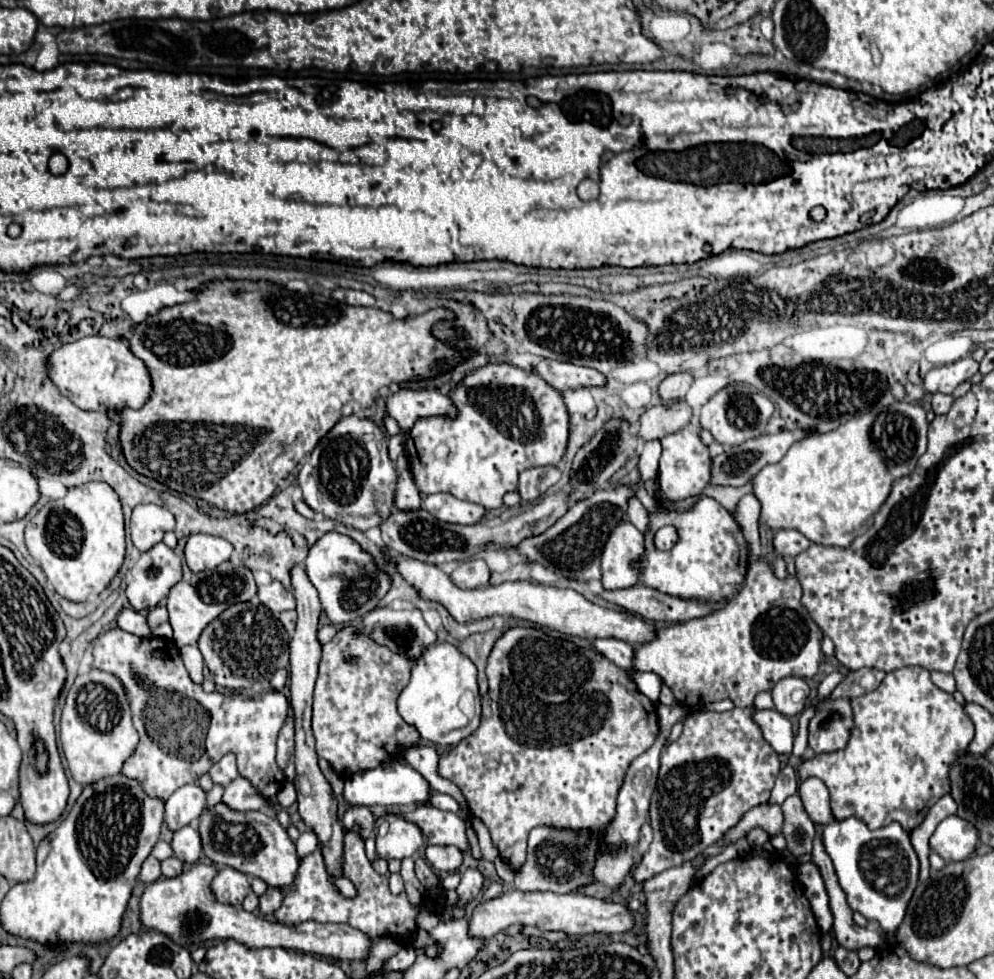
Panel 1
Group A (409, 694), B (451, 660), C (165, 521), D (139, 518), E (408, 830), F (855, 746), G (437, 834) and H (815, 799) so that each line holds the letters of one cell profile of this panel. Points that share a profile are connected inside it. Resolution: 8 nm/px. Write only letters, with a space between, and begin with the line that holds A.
A B
C D
E
F
G
H

